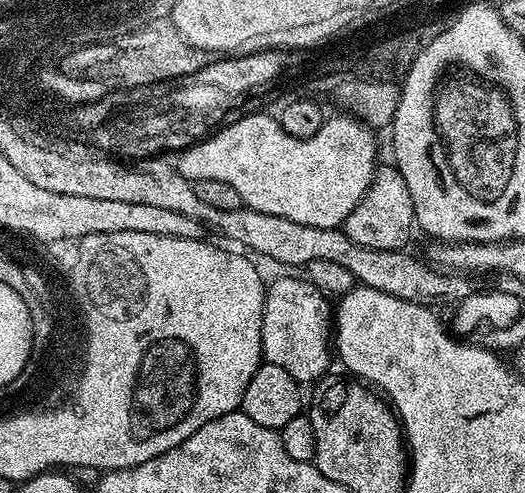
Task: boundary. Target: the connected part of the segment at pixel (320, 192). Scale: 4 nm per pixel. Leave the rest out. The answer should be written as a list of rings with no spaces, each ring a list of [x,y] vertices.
[[[339,113],[325,118],[322,129],[314,137],[299,139],[290,137],[282,129],[279,118],[268,115],[248,115],[232,124],[221,126],[215,133],[199,143],[179,152],[178,170],[190,180],[226,181],[242,197],[244,206],[253,207],[262,213],[274,213],[278,217],[290,217],[298,225],[314,225],[318,229],[340,227],[354,213],[362,197],[370,189],[372,178],[378,170],[376,163],[377,132],[367,123],[348,113]]]

